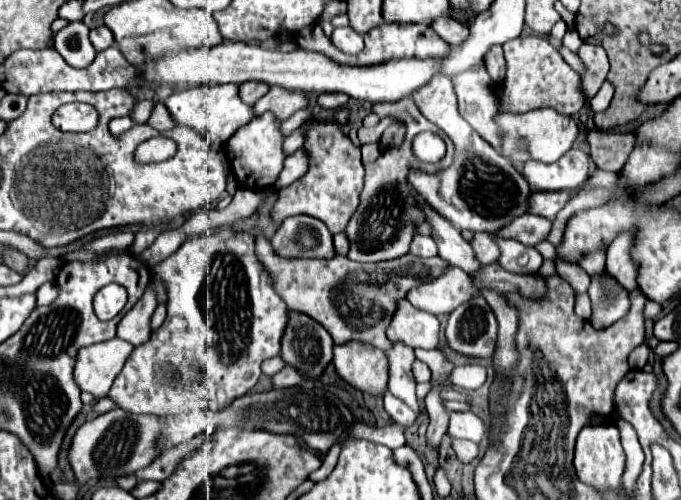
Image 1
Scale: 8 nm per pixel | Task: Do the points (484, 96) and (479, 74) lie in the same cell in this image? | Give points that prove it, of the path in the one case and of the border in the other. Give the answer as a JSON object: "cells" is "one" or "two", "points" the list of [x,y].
{"cells":"one","points":[[474,85]]}

